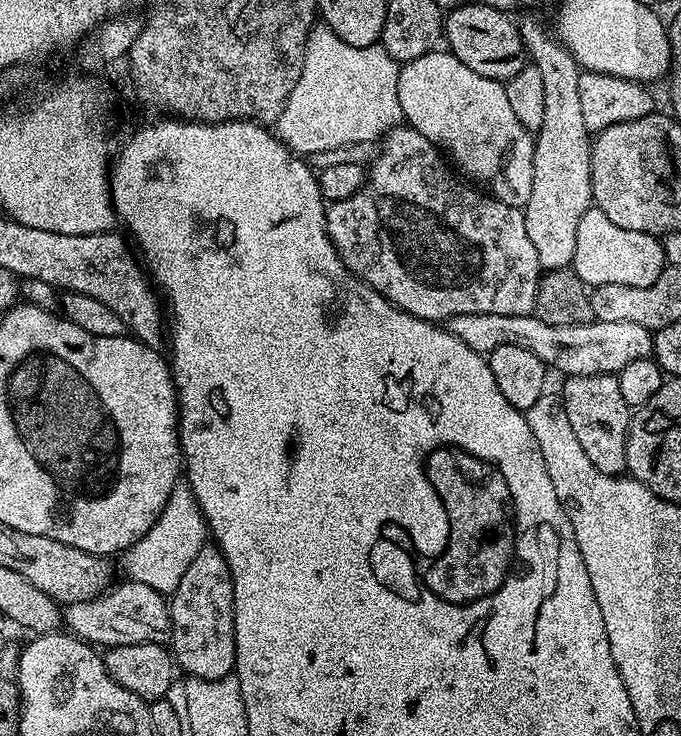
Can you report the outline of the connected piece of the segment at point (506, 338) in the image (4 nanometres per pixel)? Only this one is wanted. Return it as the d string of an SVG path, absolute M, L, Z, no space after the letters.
M458 314L446 321L448 331L466 342L470 350L487 354L498 350L498 346L522 346L538 358L549 369L564 372L565 377L606 374L611 376L622 370L622 366L638 358L652 356L653 333L638 322L602 322L592 319L588 324L551 325L540 321L533 314Z

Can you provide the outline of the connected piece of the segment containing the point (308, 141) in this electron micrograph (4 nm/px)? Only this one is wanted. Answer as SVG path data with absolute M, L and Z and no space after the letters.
M313 27L306 42L302 74L274 125L277 137L293 152L308 158L322 150L347 149L347 144L379 141L404 120L398 102L400 69L398 61L379 43L350 46L334 30Z

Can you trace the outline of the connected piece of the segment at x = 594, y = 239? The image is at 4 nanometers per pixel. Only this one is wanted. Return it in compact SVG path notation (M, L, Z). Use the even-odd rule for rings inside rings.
M593 206L586 210L586 214L582 214L578 222L578 239L574 242L574 258L570 267L577 272L581 282L592 288L607 284L650 286L650 282L658 282L665 270L664 246L648 232L614 226L614 222L610 222L600 208Z

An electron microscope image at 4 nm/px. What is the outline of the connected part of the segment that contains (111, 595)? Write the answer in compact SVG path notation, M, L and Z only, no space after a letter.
M137 580L123 583L117 583L100 596L67 605L62 612L66 628L68 624L67 631L78 639L85 640L87 644L104 650L131 644L167 645L172 638L172 619L168 613L169 601L165 593Z

